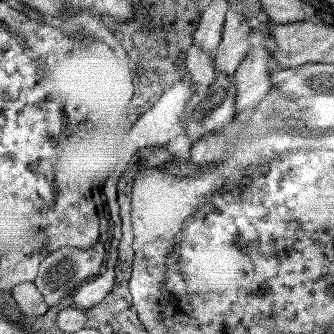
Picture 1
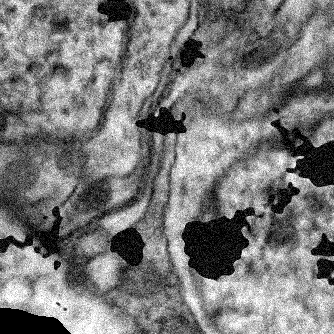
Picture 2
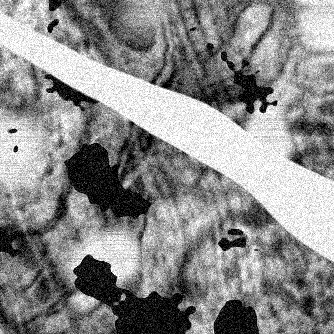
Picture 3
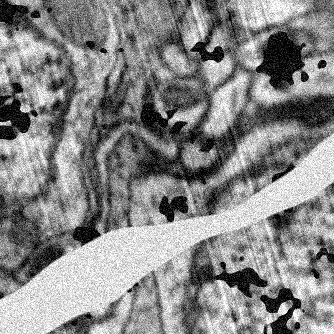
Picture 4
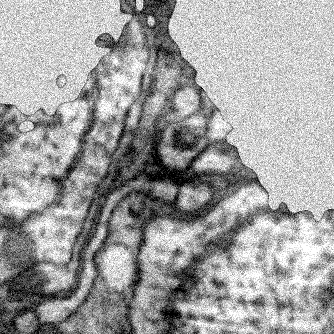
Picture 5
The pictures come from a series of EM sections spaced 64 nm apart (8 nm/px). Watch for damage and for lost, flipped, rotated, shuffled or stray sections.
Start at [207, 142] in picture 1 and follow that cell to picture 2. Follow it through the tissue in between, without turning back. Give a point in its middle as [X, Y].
[256, 102]

